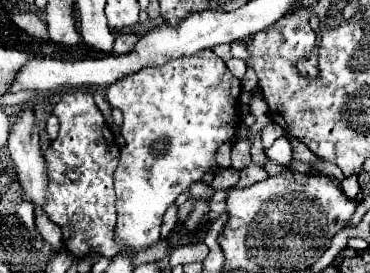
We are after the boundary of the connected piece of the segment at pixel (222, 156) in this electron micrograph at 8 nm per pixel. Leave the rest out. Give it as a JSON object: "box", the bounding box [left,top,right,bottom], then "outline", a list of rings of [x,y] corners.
{"box":[216,140,232,168],"outline":[[[230,140],[226,146],[218,148],[216,162],[218,162],[218,166],[220,166],[220,168],[228,168],[228,166],[230,166],[230,152],[232,152],[232,140]]]}

